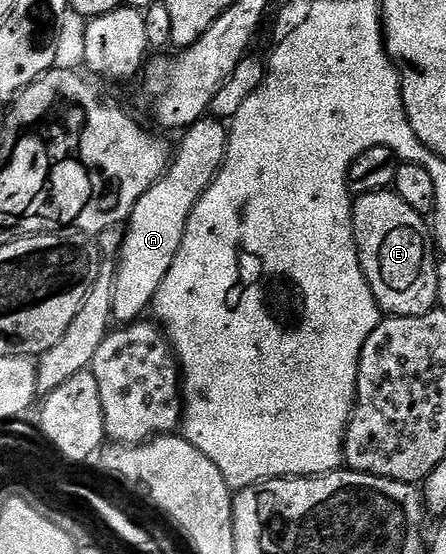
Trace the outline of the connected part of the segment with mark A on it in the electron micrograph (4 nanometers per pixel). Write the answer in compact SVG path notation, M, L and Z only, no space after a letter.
M213 116L201 118L185 131L184 137L186 139L179 144L178 150L176 146L173 151L172 161L162 179L136 200L136 208L132 208L125 223L122 253L114 271L112 308L115 323L139 321L145 315L142 313L151 309L160 284L164 284L164 276L168 276L168 268L172 268L172 260L176 260L176 252L180 252L192 208L196 208L200 196L210 187L222 166L228 130L219 119Z

